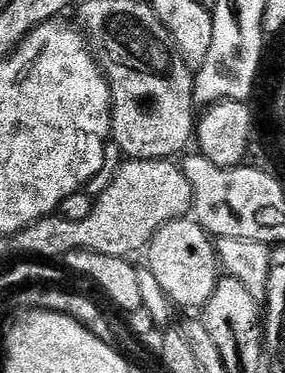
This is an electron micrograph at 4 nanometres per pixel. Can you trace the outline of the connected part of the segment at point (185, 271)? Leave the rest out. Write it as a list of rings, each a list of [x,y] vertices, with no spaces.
[[[195,220],[167,221],[157,229],[146,246],[148,269],[156,280],[155,287],[173,306],[196,305],[207,302],[218,284],[218,258],[215,244]]]

